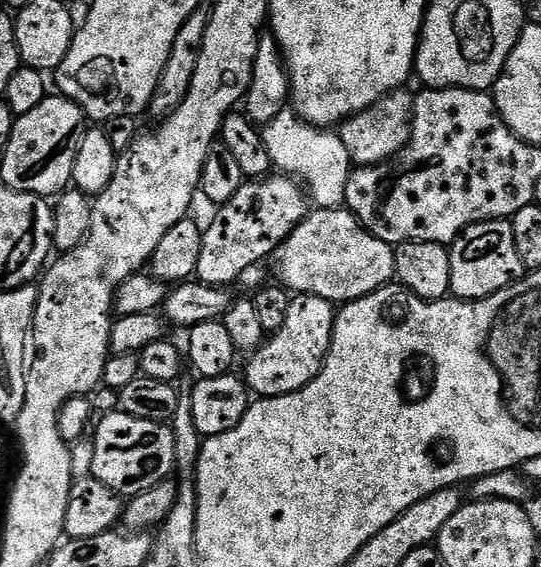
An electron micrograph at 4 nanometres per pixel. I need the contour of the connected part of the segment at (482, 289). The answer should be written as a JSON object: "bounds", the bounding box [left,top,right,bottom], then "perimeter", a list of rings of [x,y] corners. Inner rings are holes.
{"bounds":[449,218,524,302],"perimeter":[[[498,218],[492,222],[478,222],[464,230],[449,246],[450,293],[465,302],[476,302],[493,296],[515,285],[524,277],[521,256],[517,256],[517,244],[513,244],[513,228],[510,221]]]}

